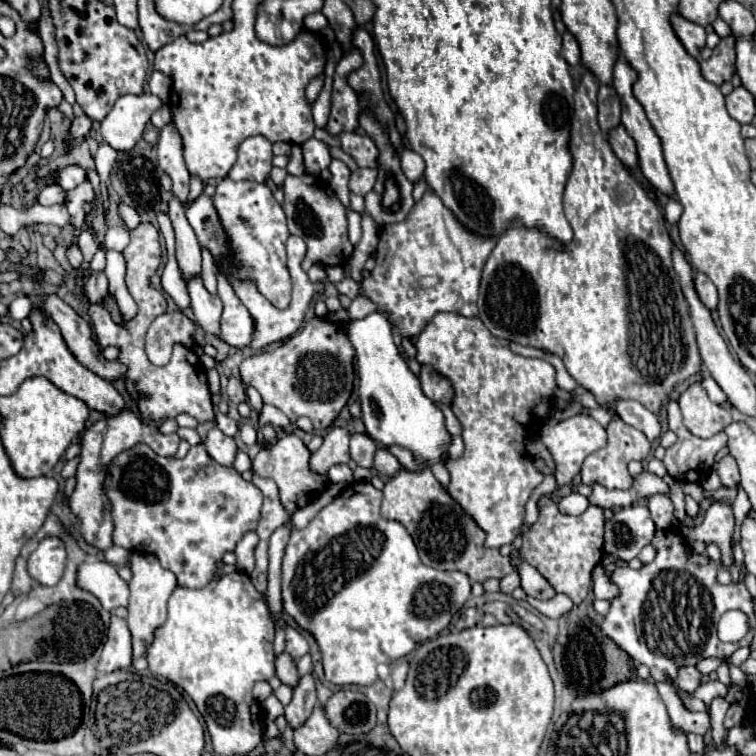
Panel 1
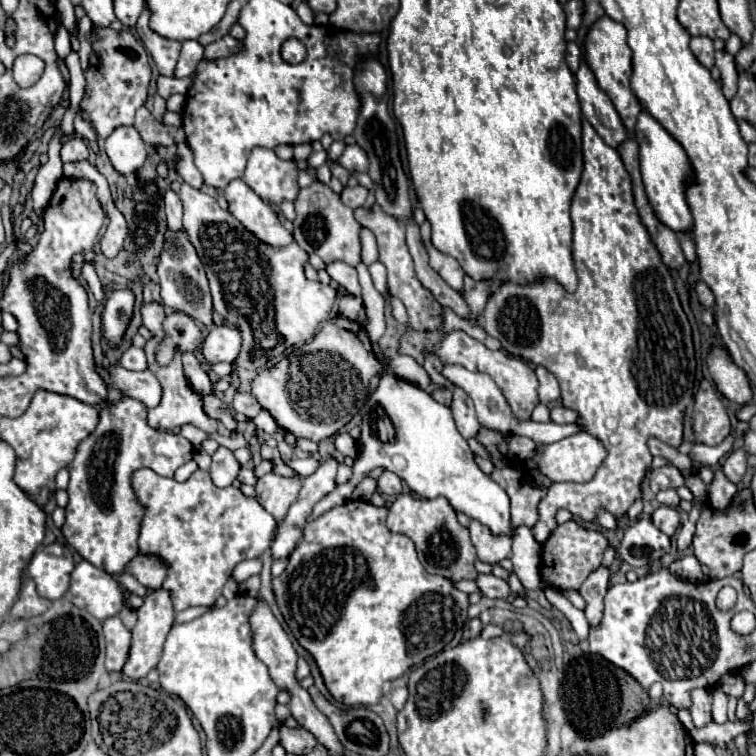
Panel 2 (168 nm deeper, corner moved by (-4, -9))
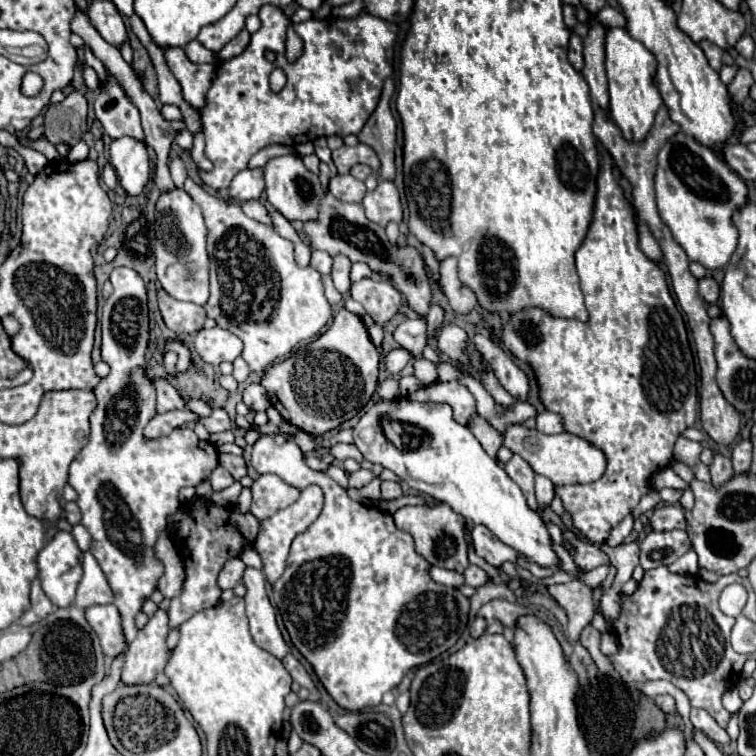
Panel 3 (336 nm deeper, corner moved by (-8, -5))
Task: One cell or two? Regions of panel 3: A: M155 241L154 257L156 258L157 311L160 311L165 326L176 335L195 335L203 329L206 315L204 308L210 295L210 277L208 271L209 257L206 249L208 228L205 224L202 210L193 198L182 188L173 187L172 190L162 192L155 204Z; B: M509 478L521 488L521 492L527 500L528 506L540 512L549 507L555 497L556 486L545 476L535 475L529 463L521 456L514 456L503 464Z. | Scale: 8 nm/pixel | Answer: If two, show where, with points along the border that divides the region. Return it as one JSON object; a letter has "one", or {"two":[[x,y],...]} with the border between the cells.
{"A":{"two":[[159,288],[163,288],[174,298],[193,301],[203,306]]},"B":{"two":[[536,475],[533,479],[533,486],[537,509]]}}

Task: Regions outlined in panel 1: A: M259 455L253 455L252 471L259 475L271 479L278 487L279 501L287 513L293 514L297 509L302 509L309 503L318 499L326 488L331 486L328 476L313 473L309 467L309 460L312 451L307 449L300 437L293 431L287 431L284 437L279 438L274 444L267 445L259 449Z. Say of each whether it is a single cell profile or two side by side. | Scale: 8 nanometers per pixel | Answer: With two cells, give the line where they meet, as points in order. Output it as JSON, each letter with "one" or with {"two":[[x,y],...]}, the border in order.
{"A":"one"}

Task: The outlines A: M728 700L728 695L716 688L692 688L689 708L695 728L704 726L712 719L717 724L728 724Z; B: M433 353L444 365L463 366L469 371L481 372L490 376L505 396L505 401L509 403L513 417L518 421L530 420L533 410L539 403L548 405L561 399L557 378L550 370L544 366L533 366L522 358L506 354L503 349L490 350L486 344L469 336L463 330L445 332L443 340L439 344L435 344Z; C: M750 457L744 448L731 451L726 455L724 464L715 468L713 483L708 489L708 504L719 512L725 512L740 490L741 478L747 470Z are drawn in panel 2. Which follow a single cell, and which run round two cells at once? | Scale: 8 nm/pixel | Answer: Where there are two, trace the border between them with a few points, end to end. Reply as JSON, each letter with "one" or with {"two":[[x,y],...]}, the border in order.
{"A":{"two":[[712,689],[711,704],[712,718]]},"B":{"two":[[534,366],[533,369],[538,380],[537,396],[540,402]]},"C":{"two":[[720,468],[721,472],[730,481],[739,486]]}}

